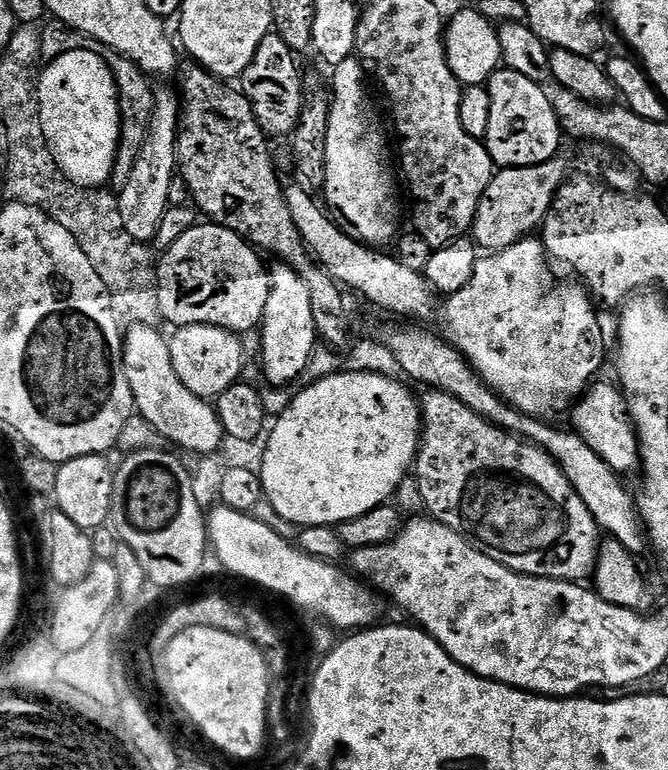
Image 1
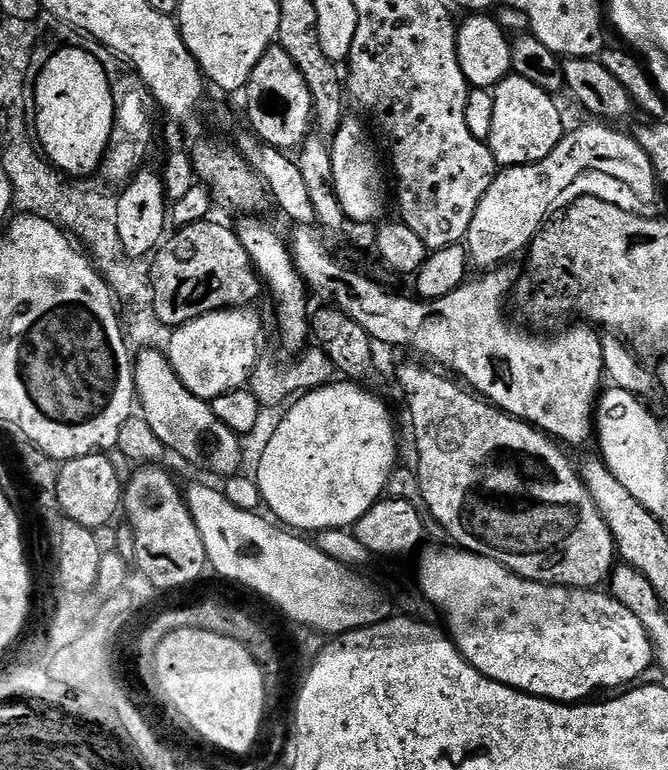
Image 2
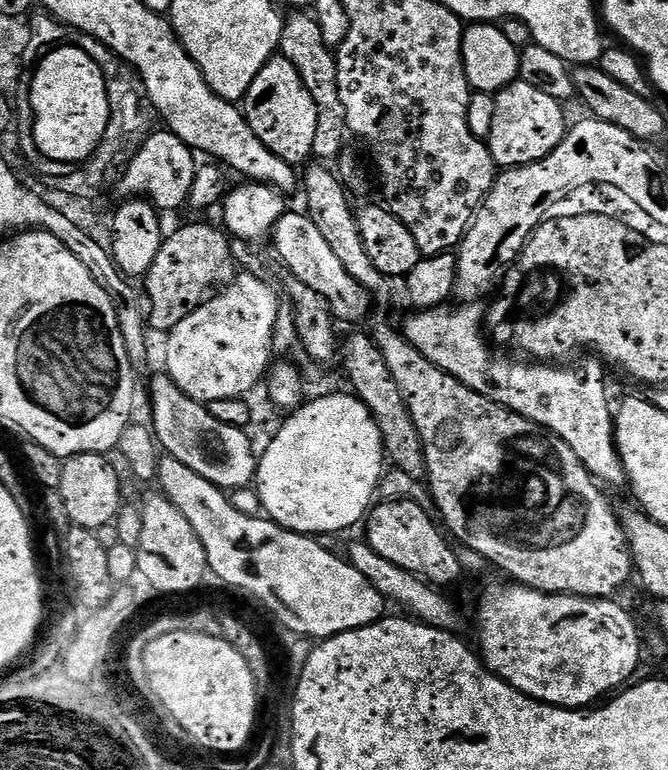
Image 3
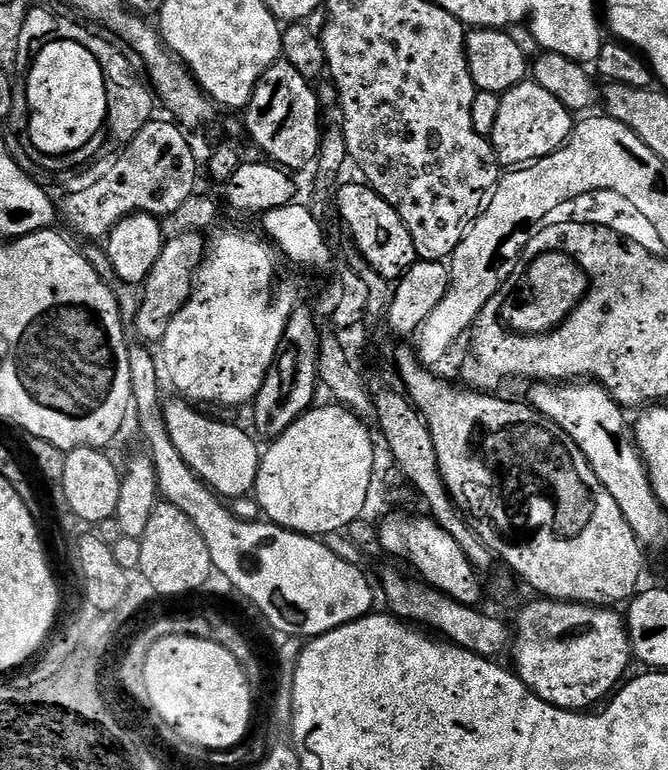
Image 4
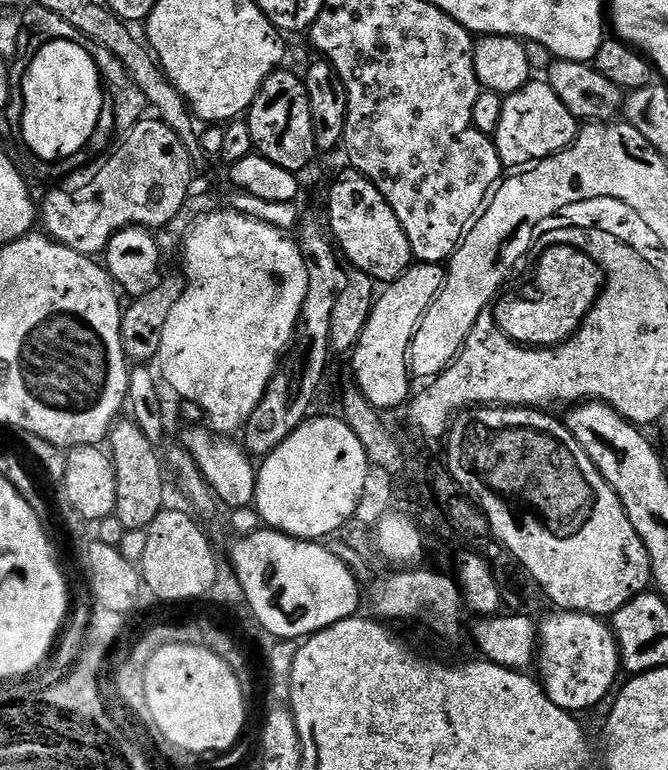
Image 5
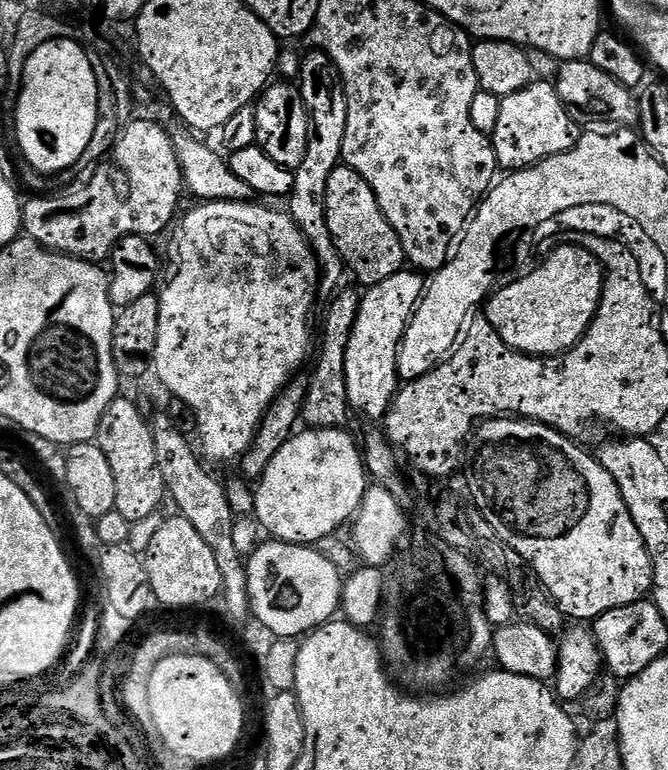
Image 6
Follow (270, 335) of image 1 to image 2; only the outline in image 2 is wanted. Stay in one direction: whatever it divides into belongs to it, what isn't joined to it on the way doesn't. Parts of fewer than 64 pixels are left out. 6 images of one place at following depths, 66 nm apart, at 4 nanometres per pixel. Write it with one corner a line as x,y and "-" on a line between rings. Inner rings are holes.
248,214
234,224
234,231
237,238
242,242
242,246
248,252
248,257
259,275
263,277
272,287
272,300
276,303
276,314
274,321
278,329
278,340
284,348
291,354
301,351
310,340
310,307
308,300
304,297
306,285
304,279
298,274
296,264
292,260
292,253
289,245
267,224
255,215
-
268,279
268,280
267,280

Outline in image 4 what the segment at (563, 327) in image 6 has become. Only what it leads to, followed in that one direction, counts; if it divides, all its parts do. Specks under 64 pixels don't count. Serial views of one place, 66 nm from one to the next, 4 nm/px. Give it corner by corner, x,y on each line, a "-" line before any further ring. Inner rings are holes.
561,252
539,253
527,270
526,292
518,306
510,307
504,320
507,327
520,335
540,335
551,332
580,304
588,292
588,277
568,255

